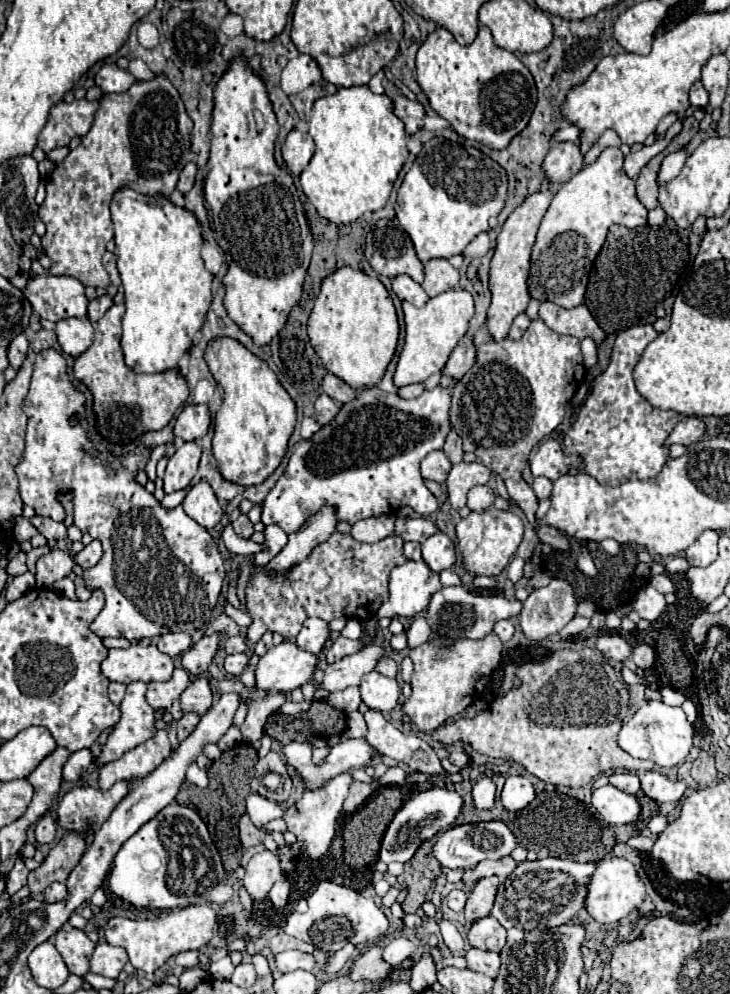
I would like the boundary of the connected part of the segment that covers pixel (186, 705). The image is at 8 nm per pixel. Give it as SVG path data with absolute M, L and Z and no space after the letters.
M196 676L180 696L182 712L196 712L200 717L212 706L212 690L206 676Z

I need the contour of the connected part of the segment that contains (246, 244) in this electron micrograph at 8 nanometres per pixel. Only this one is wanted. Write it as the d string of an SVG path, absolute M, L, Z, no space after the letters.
M232 60L226 74L216 84L214 102L212 146L208 176L204 182L204 200L214 238L224 250L228 264L228 274L224 276L224 308L228 316L254 340L256 346L264 346L270 344L270 340L282 330L282 324L286 324L290 310L302 298L302 284L312 258L314 238L292 176L286 170L278 168L274 160L278 122L264 82L244 60Z

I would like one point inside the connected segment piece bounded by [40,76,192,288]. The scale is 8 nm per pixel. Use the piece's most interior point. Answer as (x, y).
(140, 139)

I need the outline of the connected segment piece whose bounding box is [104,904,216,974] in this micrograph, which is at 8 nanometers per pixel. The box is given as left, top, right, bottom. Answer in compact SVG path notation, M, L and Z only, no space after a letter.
M202 904L202 906L188 906L178 912L170 912L166 916L158 916L152 920L110 918L104 928L104 936L108 944L126 948L130 962L136 970L152 974L170 956L184 950L200 950L202 946L206 946L214 936L214 926L216 926L216 910L210 904Z

